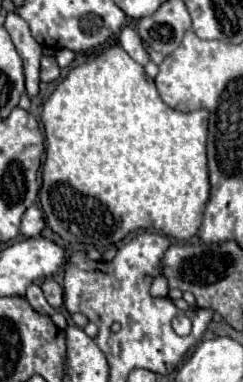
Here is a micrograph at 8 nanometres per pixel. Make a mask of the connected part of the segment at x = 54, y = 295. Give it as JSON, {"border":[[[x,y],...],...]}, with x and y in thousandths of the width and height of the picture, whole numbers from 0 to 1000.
{"border":[[[181,733],[181,738],[173,738],[173,759],[181,759],[189,785],[198,785],[214,801],[247,801],[247,796],[255,796],[255,759],[247,759],[247,749],[239,749],[222,733]]]}

